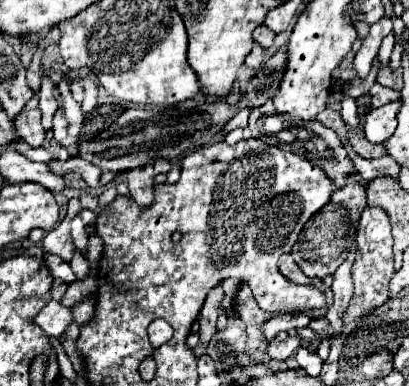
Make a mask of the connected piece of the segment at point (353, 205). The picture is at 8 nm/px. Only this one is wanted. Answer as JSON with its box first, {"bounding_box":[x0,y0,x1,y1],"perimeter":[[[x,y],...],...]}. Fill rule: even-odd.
{"bounding_box":[332,181,366,225],"perimeter":[[[350,181],[346,187],[332,193],[332,203],[346,207],[352,217],[352,225],[358,225],[358,217],[366,207],[366,191]]]}

